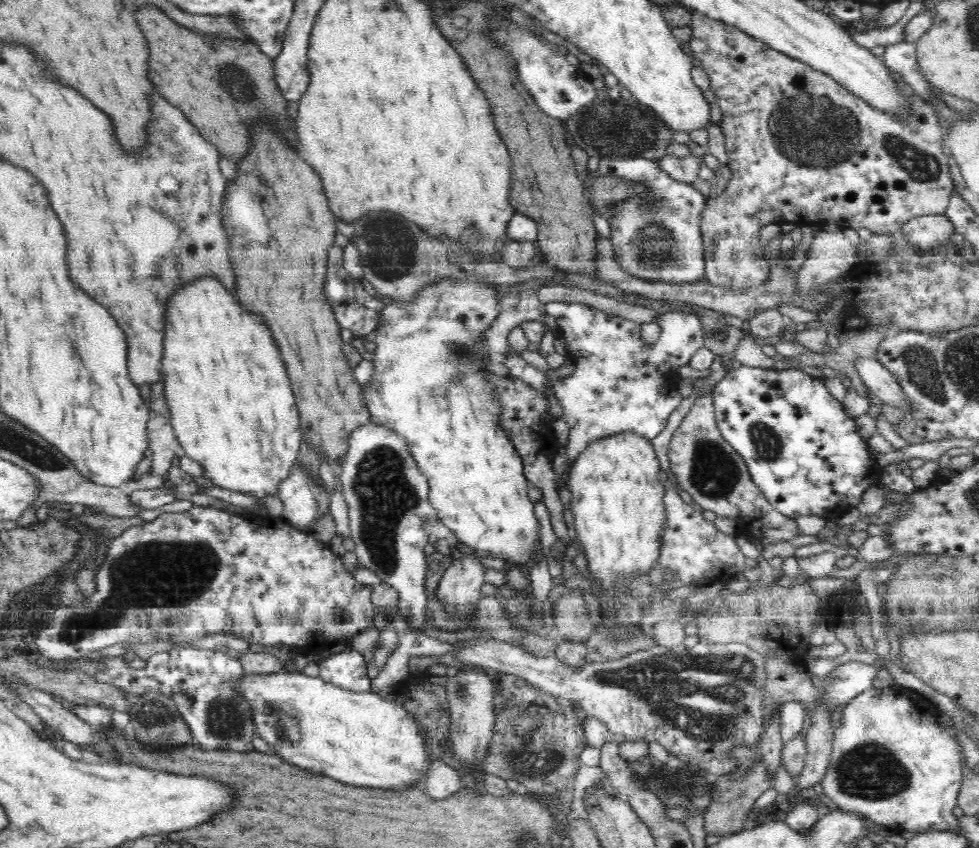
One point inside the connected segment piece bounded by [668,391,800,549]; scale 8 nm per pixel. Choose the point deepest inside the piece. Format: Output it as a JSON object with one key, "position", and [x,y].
{"position":[705,468]}

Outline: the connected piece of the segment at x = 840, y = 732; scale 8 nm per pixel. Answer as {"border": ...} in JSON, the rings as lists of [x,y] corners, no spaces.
{"border":[[[897,687],[902,689],[900,692],[894,692],[894,688],[890,692],[884,690],[868,690],[866,694],[862,693],[855,696],[851,701],[848,701],[846,706],[842,709],[842,717],[840,726],[835,729],[832,752],[828,770],[822,777],[821,785],[823,793],[831,798],[840,809],[845,813],[852,813],[865,818],[876,825],[884,825],[891,830],[896,831],[957,831],[959,829],[959,819],[953,814],[953,809],[956,808],[956,798],[960,786],[962,786],[962,746],[960,740],[956,737],[956,730],[954,727],[945,728],[938,723],[939,712],[938,708],[931,700],[926,699],[923,695],[919,695],[914,691],[909,691],[904,687]]]}

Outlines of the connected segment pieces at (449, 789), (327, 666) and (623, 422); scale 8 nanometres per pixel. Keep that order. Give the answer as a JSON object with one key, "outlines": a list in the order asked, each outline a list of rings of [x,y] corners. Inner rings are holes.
{"outlines":[[[[444,761],[432,762],[428,774],[432,774],[432,778],[428,778],[428,782],[424,782],[424,792],[436,800],[444,800],[462,788],[460,772]]],[[[354,649],[345,650],[339,653],[333,654],[324,660],[320,661],[319,666],[319,677],[326,682],[330,682],[336,686],[343,687],[346,690],[353,691],[368,691],[370,690],[370,681],[366,673],[366,662],[364,657],[359,651]]],[[[547,302],[544,312],[556,318],[562,336],[570,344],[567,357],[570,357],[576,365],[572,375],[552,382],[554,395],[564,409],[561,418],[569,426],[568,442],[561,444],[567,449],[568,461],[575,461],[588,443],[620,431],[634,430],[644,438],[656,438],[668,424],[672,412],[683,400],[682,394],[675,391],[677,383],[681,380],[678,369],[689,365],[693,355],[704,347],[700,317],[679,310],[665,312],[653,320],[661,327],[659,338],[652,338],[652,342],[648,342],[648,338],[644,338],[644,326],[641,326],[640,322],[632,321],[623,315],[608,313],[598,307],[588,306],[586,303]]]]}

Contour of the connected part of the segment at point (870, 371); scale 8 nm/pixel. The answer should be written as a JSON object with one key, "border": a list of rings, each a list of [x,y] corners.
{"border":[[[874,357],[858,359],[854,364],[854,369],[870,393],[885,404],[899,406],[905,410],[910,408],[896,379]]]}

